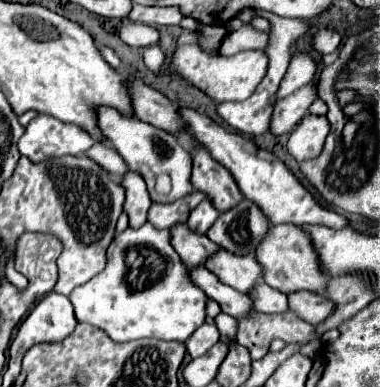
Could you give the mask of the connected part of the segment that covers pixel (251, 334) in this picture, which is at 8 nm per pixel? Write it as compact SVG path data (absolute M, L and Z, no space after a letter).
M293 311L279 313L279 315L261 313L259 317L247 317L247 321L239 321L237 343L249 349L251 359L265 357L273 339L307 345L321 337L315 333L313 325L299 319Z

